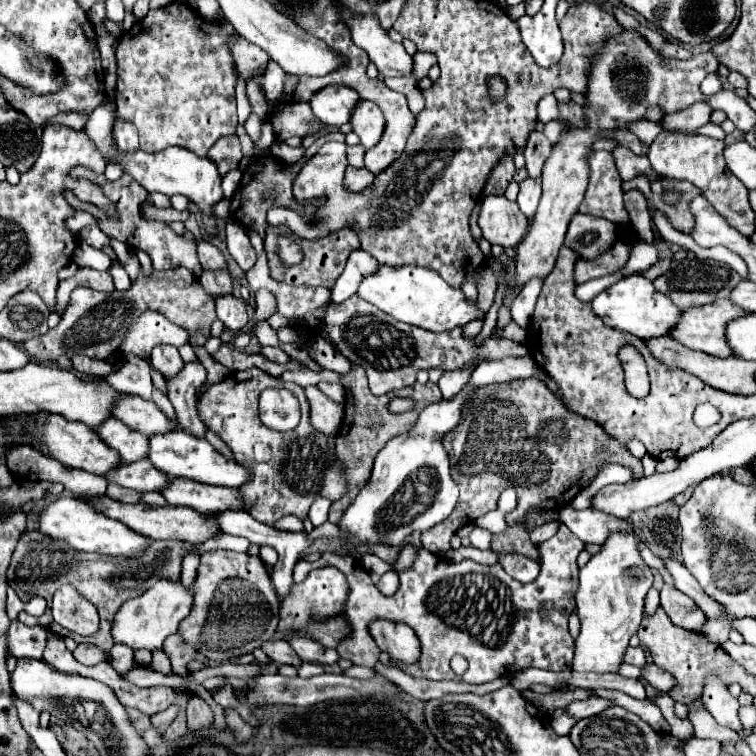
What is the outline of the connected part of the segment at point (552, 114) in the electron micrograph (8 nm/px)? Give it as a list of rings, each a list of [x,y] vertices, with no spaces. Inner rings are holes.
[[[553,94],[546,95],[539,101],[537,112],[537,123],[541,123],[541,125],[545,125],[545,123],[549,123],[549,121],[559,121],[561,127],[567,127],[567,125],[569,125],[569,121],[559,115],[557,99]]]

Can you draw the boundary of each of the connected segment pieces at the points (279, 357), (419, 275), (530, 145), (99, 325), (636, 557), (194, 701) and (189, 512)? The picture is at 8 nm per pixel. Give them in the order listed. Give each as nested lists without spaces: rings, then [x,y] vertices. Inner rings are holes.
[[[263,347],[261,349],[261,355],[265,355],[267,359],[271,359],[271,361],[275,361],[275,363],[289,363],[289,359],[291,357],[287,357],[287,353],[285,351],[281,351],[281,349],[277,349],[277,347]]]
[[[405,265],[405,267],[379,267],[375,275],[369,275],[361,281],[357,295],[371,305],[379,307],[387,315],[395,317],[397,321],[417,325],[421,329],[441,333],[451,331],[455,327],[463,327],[469,321],[485,319],[485,311],[477,307],[477,303],[469,303],[465,293],[461,289],[453,289],[449,283],[445,283],[435,271],[417,267],[417,265]]]
[[[533,131],[527,139],[527,145],[525,145],[525,159],[527,159],[527,171],[529,171],[529,177],[533,175],[541,175],[541,167],[547,159],[551,151],[551,143],[549,139],[541,133],[541,131]]]
[[[179,267],[171,271],[153,271],[151,277],[139,275],[131,289],[123,293],[113,291],[105,295],[93,289],[79,287],[77,291],[73,291],[69,307],[61,317],[61,323],[45,335],[27,339],[23,347],[35,361],[55,361],[59,355],[87,355],[91,359],[105,361],[121,345],[127,327],[143,311],[149,309],[163,313],[171,323],[187,329],[189,341],[195,345],[205,345],[205,341],[211,337],[209,329],[215,319],[215,301],[209,299],[209,295],[205,295],[205,289],[187,269]]]
[[[613,535],[607,539],[603,549],[589,559],[589,563],[579,571],[579,589],[577,589],[577,615],[581,619],[581,635],[575,639],[575,651],[572,670],[577,672],[617,673],[623,655],[629,647],[629,639],[637,633],[643,615],[643,601],[647,591],[653,585],[653,573],[645,565],[637,549],[637,535]]]
[[[193,695],[187,703],[187,727],[189,731],[197,733],[199,729],[209,729],[213,723],[211,707],[197,695]]]
[[[103,495],[101,499],[91,499],[89,503],[93,503],[101,513],[109,515],[111,519],[117,519],[121,523],[125,523],[127,527],[131,527],[133,531],[151,537],[151,539],[175,539],[175,541],[187,541],[187,543],[205,543],[213,537],[217,537],[221,533],[219,525],[215,519],[201,515],[199,511],[191,509],[191,507],[181,507],[181,505],[165,505],[165,507],[153,507],[153,505],[145,505],[145,503],[137,503],[137,505],[127,505],[127,503],[115,503],[113,499],[109,499],[107,495]]]

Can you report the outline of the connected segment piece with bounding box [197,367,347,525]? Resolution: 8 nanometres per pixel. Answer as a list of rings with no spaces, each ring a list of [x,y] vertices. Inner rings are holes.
[[[251,367],[247,369],[247,379],[239,381],[235,375],[223,379],[209,387],[209,391],[199,399],[199,417],[201,421],[229,445],[237,463],[245,463],[253,471],[253,483],[239,487],[241,496],[249,505],[250,515],[265,523],[273,525],[285,515],[297,515],[305,521],[309,507],[317,495],[327,497],[329,501],[339,501],[347,491],[347,479],[343,473],[341,461],[337,461],[335,449],[329,447],[327,457],[327,437],[311,425],[309,421],[309,401],[303,387],[295,383],[285,383],[283,379],[271,377],[265,371]],[[265,387],[285,387],[299,397],[301,403],[301,423],[293,431],[273,431],[259,421],[257,399]]]

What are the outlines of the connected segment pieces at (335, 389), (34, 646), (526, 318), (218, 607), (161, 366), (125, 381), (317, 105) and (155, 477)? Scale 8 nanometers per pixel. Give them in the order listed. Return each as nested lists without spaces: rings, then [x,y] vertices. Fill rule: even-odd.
[[[323,383],[323,387],[319,387],[327,397],[331,397],[333,401],[337,401],[337,403],[345,403],[345,389],[343,389],[343,385],[341,383]]]
[[[11,621],[7,631],[7,649],[15,659],[33,657],[41,659],[45,649],[45,629],[43,627],[25,627],[19,621]]]
[[[531,279],[523,287],[523,291],[513,299],[513,303],[511,303],[511,319],[521,329],[527,329],[529,327],[529,321],[531,321],[531,315],[533,315],[533,309],[535,309],[535,303],[537,303],[537,297],[539,297],[539,291],[541,291],[541,285],[543,285],[541,279]]]
[[[217,549],[201,555],[197,569],[193,611],[179,625],[179,633],[203,657],[213,661],[229,661],[261,647],[273,639],[279,623],[279,597],[271,587],[271,577],[259,557]]]
[[[157,345],[151,351],[151,363],[165,377],[177,375],[177,371],[181,371],[181,367],[183,367],[183,359],[179,357],[177,347],[173,347],[173,345]]]
[[[134,354],[123,357],[119,371],[105,377],[115,389],[123,393],[133,393],[143,399],[151,399],[151,374],[148,363]]]
[[[329,85],[311,99],[311,109],[321,123],[341,127],[351,119],[355,105],[361,101],[359,91],[345,85]]]
[[[149,459],[125,463],[125,467],[119,467],[117,471],[109,471],[105,479],[111,483],[119,483],[121,487],[135,489],[139,493],[149,493],[149,491],[161,493],[163,489],[169,487],[169,477],[163,471],[155,469]]]

